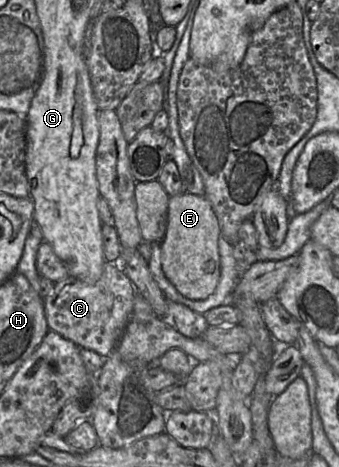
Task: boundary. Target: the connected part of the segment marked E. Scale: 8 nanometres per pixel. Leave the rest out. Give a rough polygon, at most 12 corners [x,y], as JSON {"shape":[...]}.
{"shape":[[205,196],[169,198],[166,278],[204,300],[220,280],[218,219]]}

